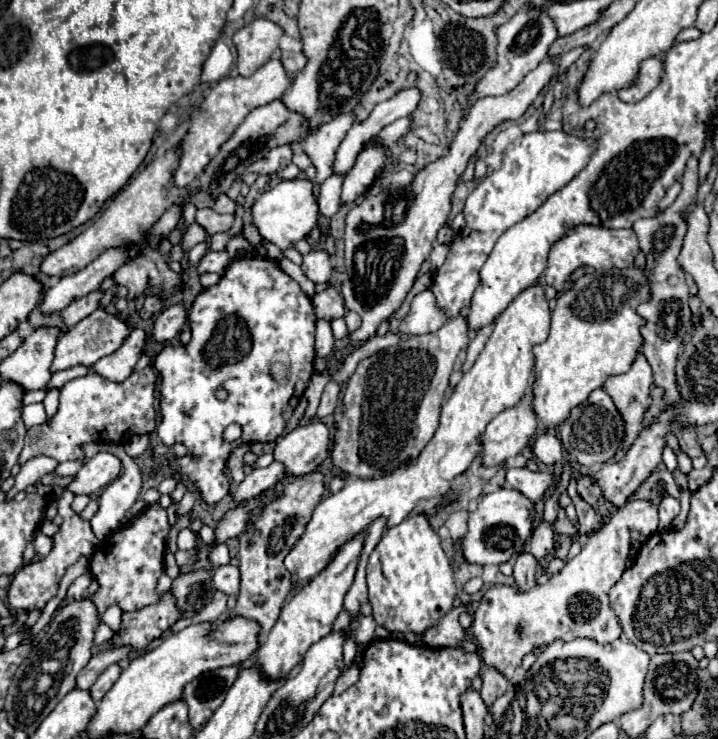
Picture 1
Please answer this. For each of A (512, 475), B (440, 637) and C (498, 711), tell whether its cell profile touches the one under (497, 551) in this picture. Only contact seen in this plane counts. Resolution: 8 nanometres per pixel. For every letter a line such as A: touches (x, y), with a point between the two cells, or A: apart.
A: touches (521, 493)
B: apart
C: apart

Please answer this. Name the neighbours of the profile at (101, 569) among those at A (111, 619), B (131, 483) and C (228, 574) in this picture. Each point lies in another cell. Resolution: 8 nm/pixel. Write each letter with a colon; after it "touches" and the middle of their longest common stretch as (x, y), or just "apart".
A: touches (109, 607)
B: touches (111, 534)
C: apart

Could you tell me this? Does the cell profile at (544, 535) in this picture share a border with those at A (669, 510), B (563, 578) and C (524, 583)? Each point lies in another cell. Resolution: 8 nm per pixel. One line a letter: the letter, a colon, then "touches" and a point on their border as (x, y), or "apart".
A: apart
B: apart
C: touches (534, 557)

